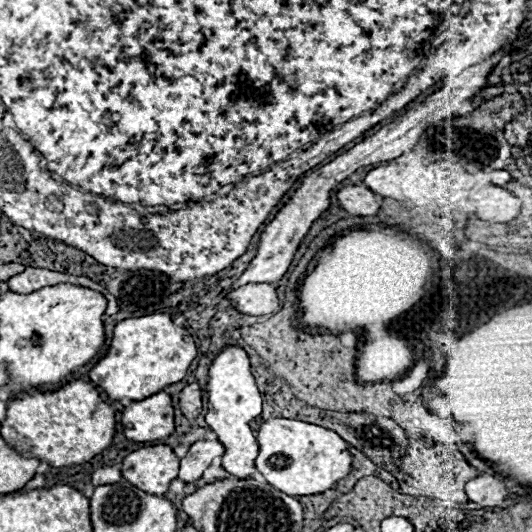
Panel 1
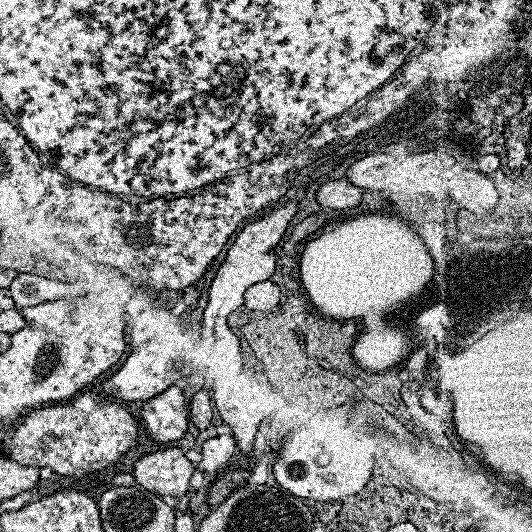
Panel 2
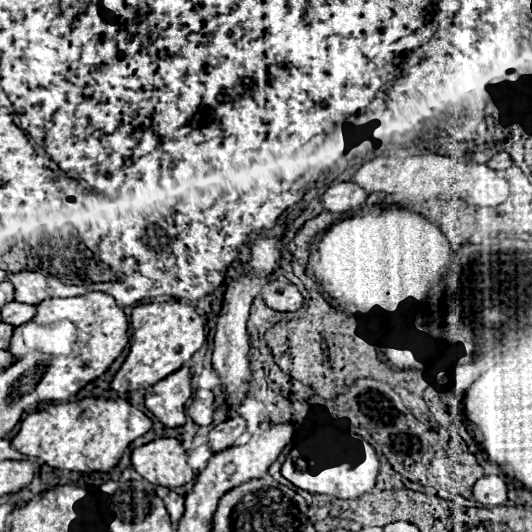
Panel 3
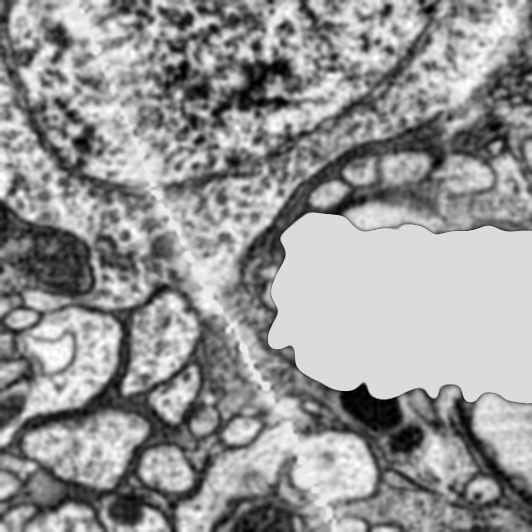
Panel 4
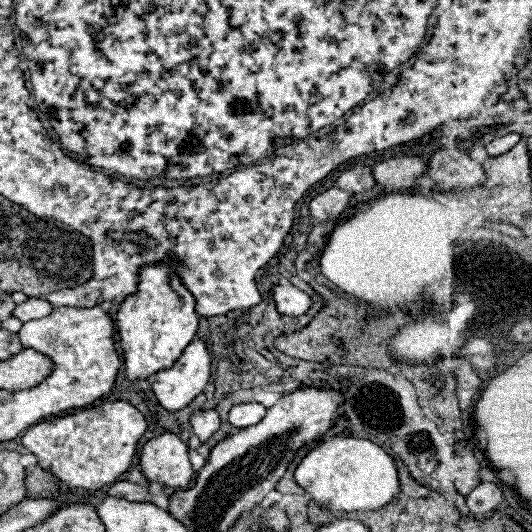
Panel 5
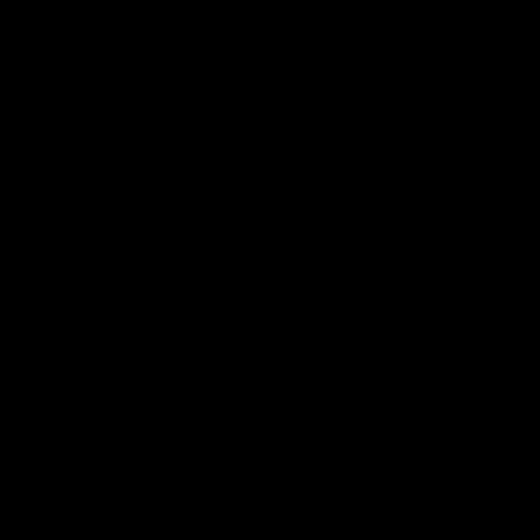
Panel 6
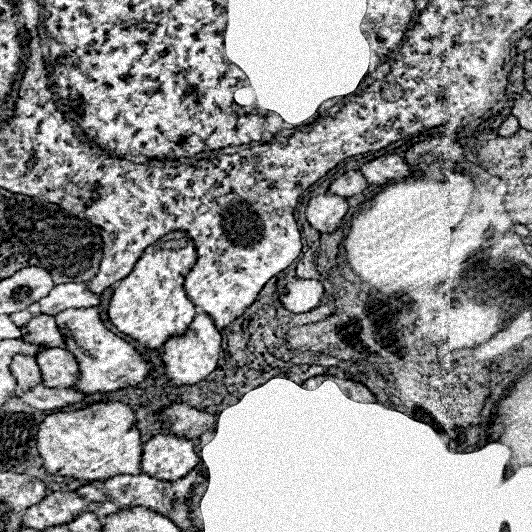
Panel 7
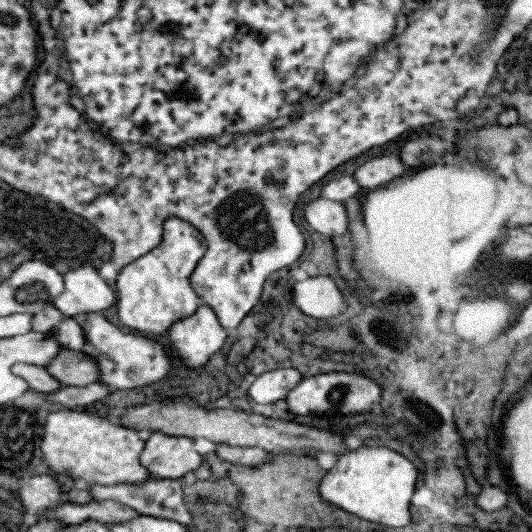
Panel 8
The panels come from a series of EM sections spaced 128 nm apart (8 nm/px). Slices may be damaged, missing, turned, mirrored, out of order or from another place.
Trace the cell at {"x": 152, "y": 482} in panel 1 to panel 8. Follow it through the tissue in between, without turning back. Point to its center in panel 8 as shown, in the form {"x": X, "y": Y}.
{"x": 169, "y": 458}

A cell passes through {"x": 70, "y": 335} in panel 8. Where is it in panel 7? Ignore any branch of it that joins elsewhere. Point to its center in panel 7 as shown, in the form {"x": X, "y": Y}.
{"x": 42, "y": 331}

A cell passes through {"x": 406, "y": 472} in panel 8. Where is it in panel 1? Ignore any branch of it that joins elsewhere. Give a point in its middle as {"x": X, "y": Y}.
{"x": 299, "y": 459}

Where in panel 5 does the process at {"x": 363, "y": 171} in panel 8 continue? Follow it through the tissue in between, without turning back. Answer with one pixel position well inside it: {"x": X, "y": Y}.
{"x": 396, "y": 173}

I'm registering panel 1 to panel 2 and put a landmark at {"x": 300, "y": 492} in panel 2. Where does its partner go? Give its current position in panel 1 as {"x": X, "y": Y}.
{"x": 292, "y": 487}

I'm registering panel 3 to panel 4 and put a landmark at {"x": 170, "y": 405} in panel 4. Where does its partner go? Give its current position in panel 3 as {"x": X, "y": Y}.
{"x": 173, "y": 397}

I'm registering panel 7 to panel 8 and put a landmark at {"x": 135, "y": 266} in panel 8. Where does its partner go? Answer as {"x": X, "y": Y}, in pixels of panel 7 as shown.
{"x": 135, "y": 266}

